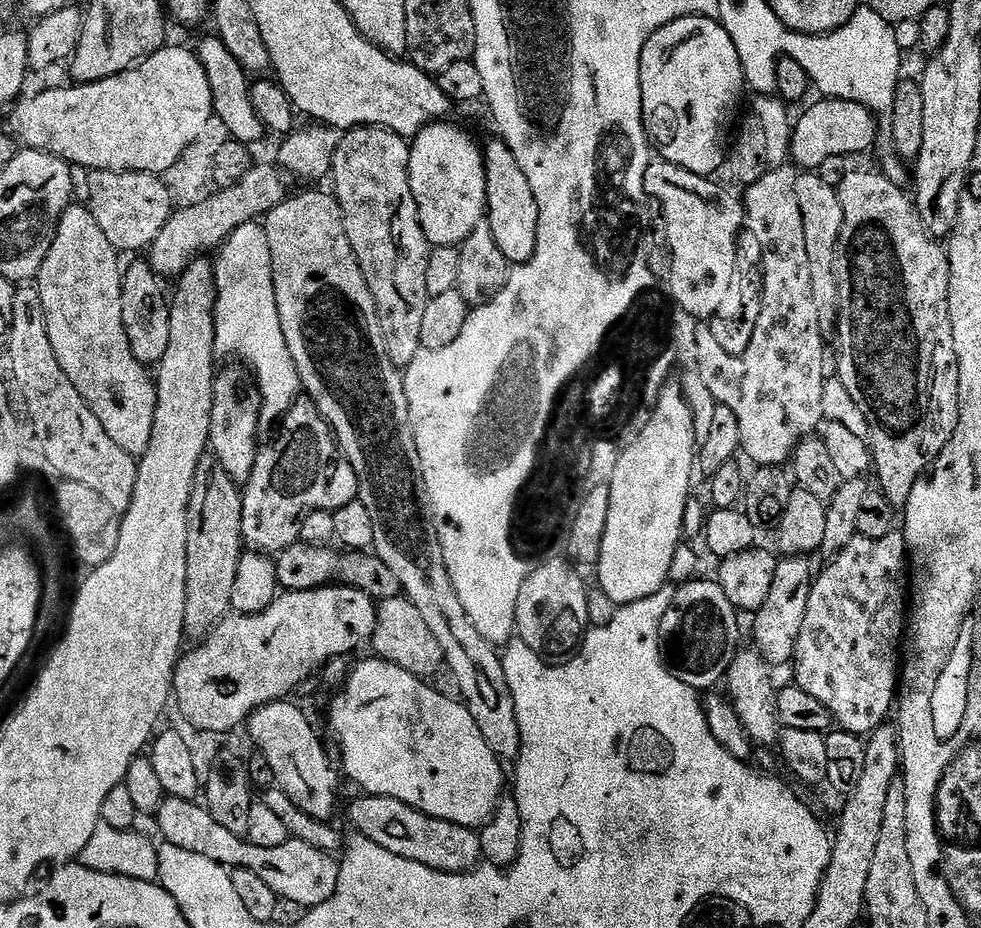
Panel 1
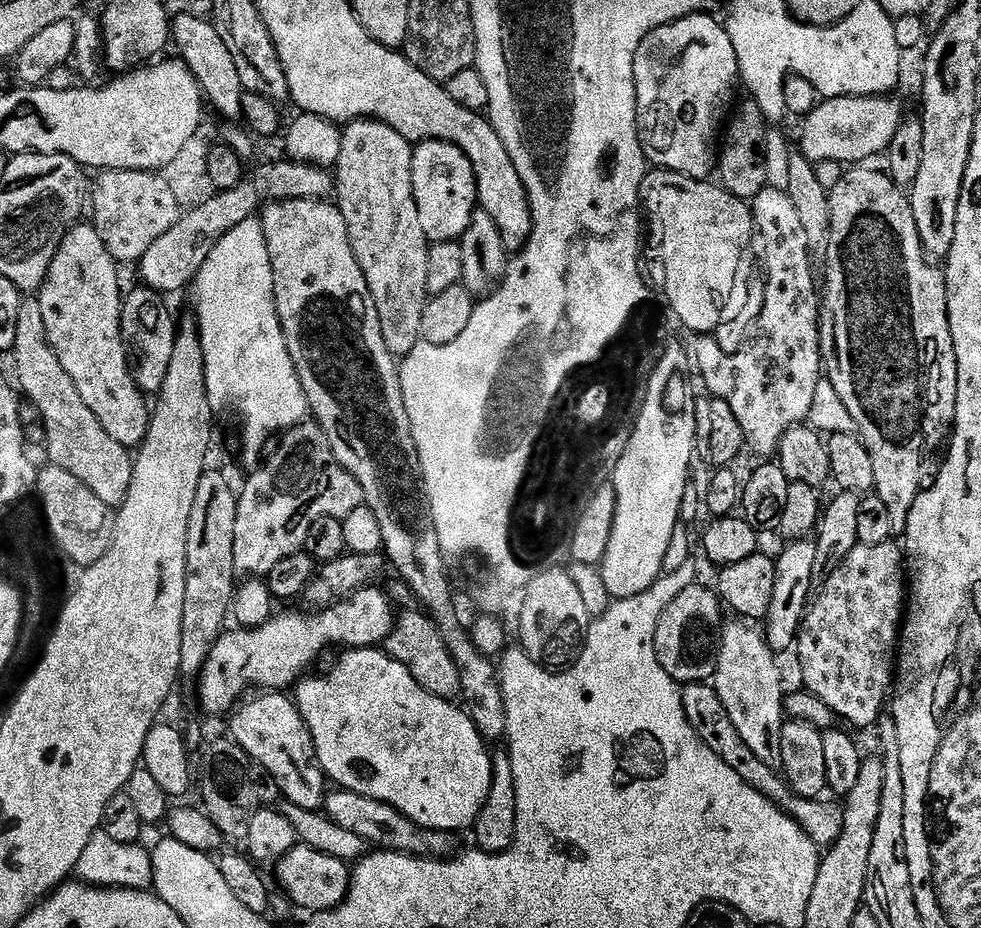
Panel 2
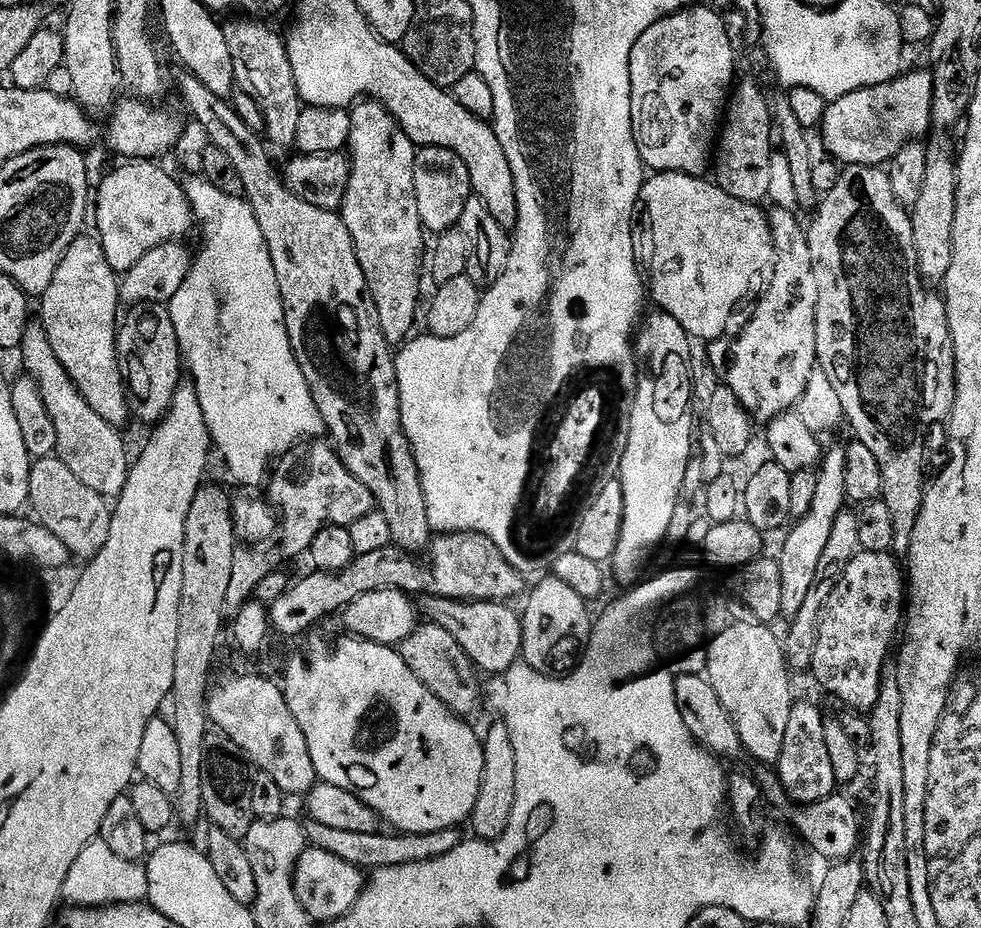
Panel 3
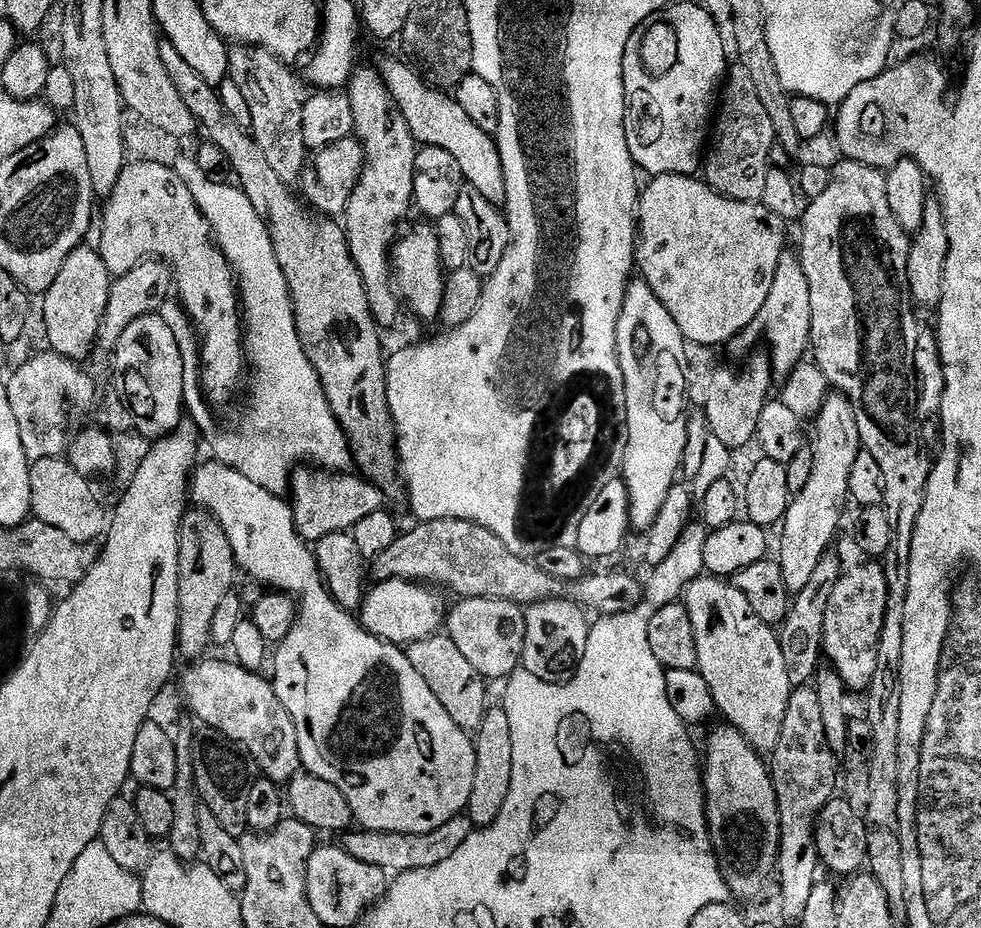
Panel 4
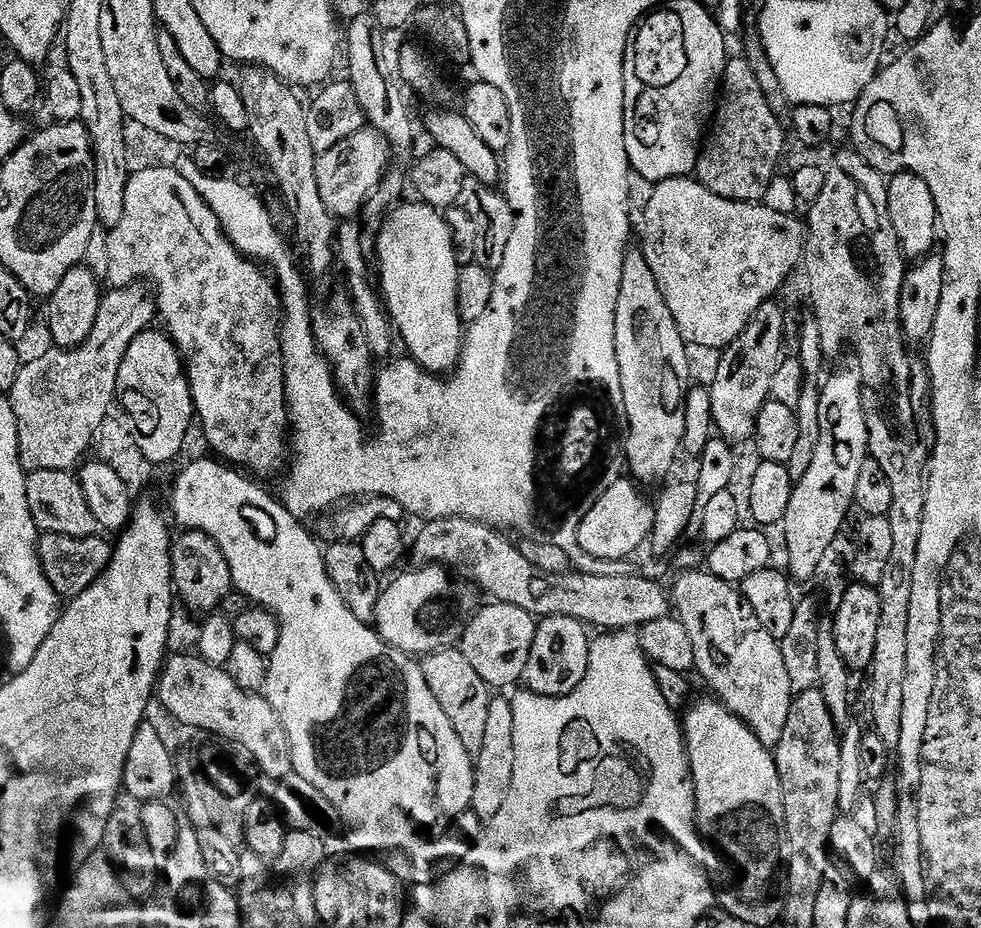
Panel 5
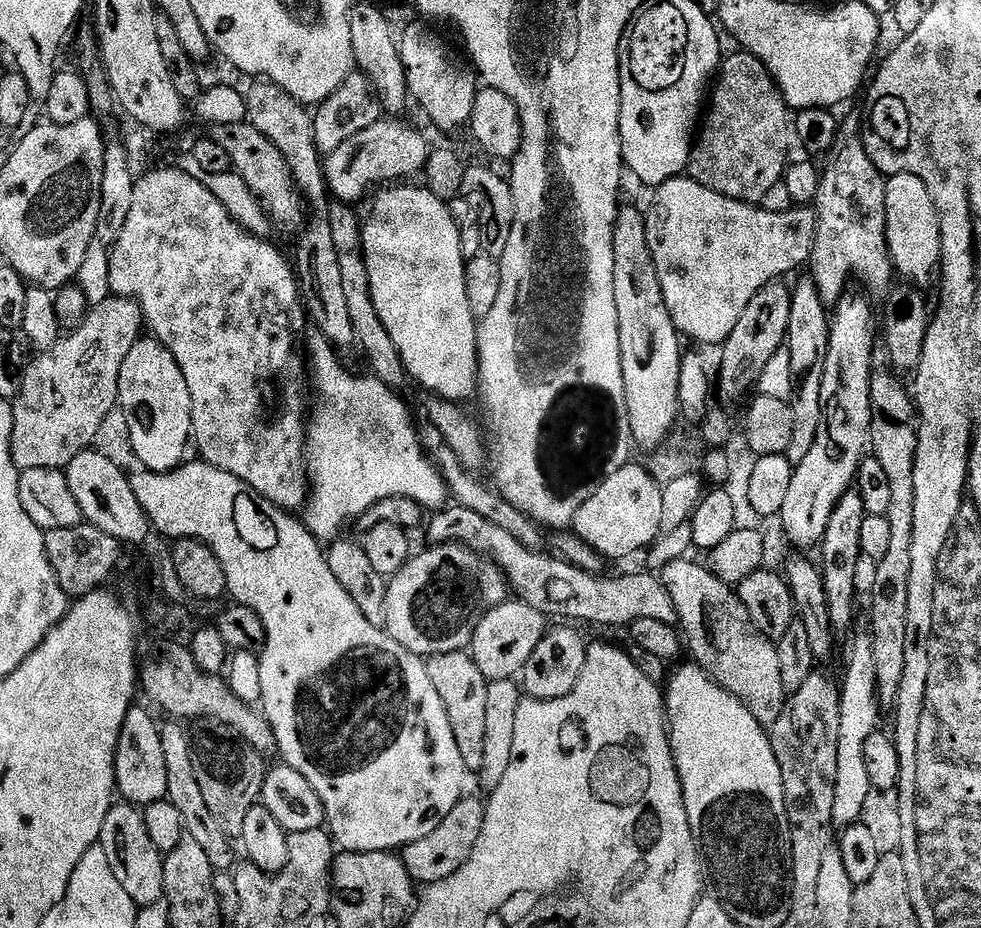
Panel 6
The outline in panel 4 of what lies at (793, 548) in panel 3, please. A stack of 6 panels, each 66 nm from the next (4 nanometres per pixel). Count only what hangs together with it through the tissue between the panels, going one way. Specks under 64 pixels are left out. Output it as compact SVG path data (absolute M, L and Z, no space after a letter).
M829 395L820 408L820 415L815 417L815 424L816 444L812 448L814 471L810 474L810 482L806 482L801 492L791 497L791 504L782 521L784 533L780 536L778 563L782 578L786 578L786 586L792 594L801 592L810 583L818 562L829 555L831 548L828 547L844 516L844 503L847 505L850 500L850 470L854 467L854 458L858 458L862 451L854 410L845 396Z

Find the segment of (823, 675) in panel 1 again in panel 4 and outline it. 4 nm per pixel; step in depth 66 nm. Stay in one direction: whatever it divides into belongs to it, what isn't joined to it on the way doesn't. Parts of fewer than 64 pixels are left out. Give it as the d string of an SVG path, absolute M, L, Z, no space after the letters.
M864 562L841 575L834 586L834 594L830 594L830 606L826 606L826 622L824 623L823 659L842 678L845 689L853 693L863 693L874 678L874 666L878 662L878 638L882 638L882 622L886 622L886 606L888 605L888 574L876 562Z

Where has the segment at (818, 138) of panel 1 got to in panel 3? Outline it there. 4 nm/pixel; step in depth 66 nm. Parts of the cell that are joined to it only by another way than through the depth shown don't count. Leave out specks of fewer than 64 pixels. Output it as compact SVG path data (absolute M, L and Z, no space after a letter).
M928 70L907 72L885 84L854 90L827 105L818 134L824 139L831 159L844 166L884 166L898 154L902 145L929 135L932 128L932 73Z

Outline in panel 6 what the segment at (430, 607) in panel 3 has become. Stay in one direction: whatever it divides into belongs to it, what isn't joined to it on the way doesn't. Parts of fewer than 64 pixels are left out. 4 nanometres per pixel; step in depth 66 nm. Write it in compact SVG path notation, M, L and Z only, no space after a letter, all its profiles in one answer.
M507 600L486 614L470 645L472 660L483 676L491 681L513 679L521 675L530 655L548 631L548 618L521 600Z

